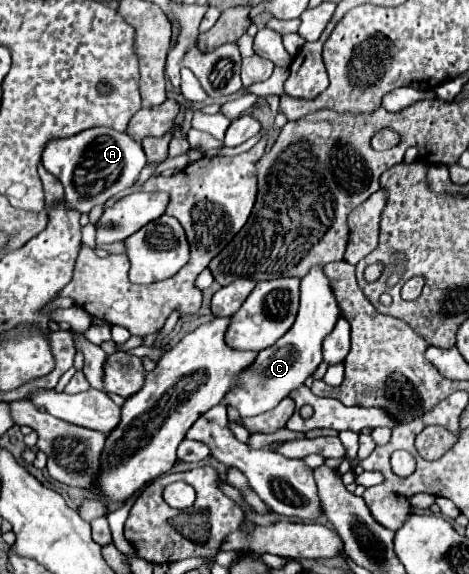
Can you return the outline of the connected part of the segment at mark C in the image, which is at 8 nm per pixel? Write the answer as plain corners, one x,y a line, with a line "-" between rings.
313,267
305,279
301,279
301,305
293,327
269,349
259,351
249,367
239,371
233,387
225,395
225,403
235,407
241,417
253,417
273,409
293,389
301,387
307,377
313,377
323,361
323,341
333,331
339,317
339,307
333,297
329,279
321,267

